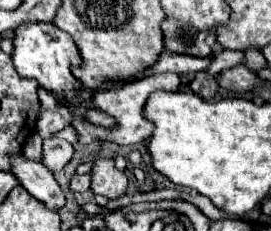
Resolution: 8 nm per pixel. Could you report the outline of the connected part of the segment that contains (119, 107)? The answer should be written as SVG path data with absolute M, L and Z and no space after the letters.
M166 72L166 74L152 74L152 76L146 76L146 78L140 78L140 80L134 80L130 84L126 84L124 88L114 88L114 90L102 90L102 92L96 92L94 94L94 102L92 106L98 108L98 110L104 110L108 112L110 116L116 118L118 122L118 128L114 130L106 130L106 128L100 128L100 126L90 126L84 116L80 112L74 114L72 118L72 126L78 130L80 134L80 142L82 144L90 144L94 140L110 140L110 142L116 142L116 144L136 144L136 142L144 142L150 138L150 134L154 132L154 126L152 122L144 116L144 106L146 106L146 100L150 98L152 92L156 90L166 90L166 92L178 92L180 90L180 74L174 74L174 72Z

